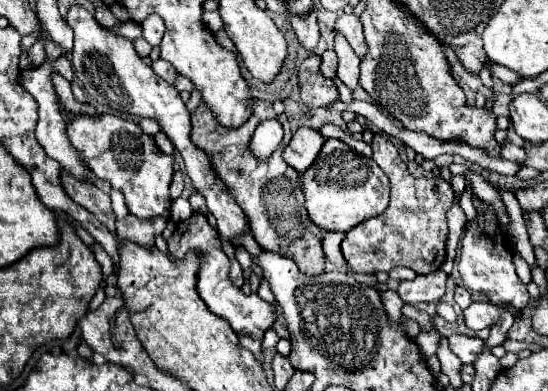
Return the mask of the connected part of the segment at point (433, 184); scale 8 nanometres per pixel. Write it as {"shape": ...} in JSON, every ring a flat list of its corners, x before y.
{"shape":[[374,134,370,146,374,162,390,178,390,204,384,214,370,218,346,232,346,238,342,240,344,260,356,274,390,272,396,266,412,268,416,274,436,272,446,258,446,210,454,200,452,186,440,176,420,180,414,178,408,172,406,162,400,158,396,144,384,134]]}

